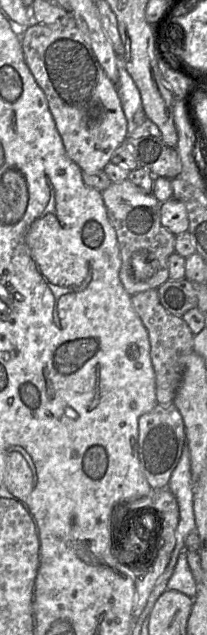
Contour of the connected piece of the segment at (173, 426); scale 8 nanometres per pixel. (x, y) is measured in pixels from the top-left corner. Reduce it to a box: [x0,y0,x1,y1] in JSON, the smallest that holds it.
[138,402,185,490]

